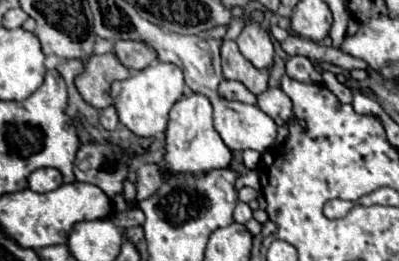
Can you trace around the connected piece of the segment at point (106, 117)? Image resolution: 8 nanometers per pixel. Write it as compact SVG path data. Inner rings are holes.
M107 107L107 109L103 109L103 111L99 113L99 123L101 123L101 127L105 127L107 131L115 131L117 125L119 125L115 107Z

